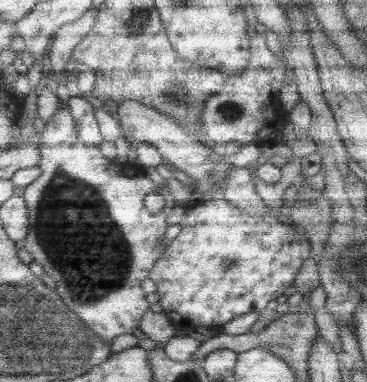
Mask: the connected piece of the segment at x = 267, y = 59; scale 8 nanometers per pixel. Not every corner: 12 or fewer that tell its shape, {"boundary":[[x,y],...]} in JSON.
{"boundary":[[266,34],[204,108],[204,140],[282,144],[290,68]]}

